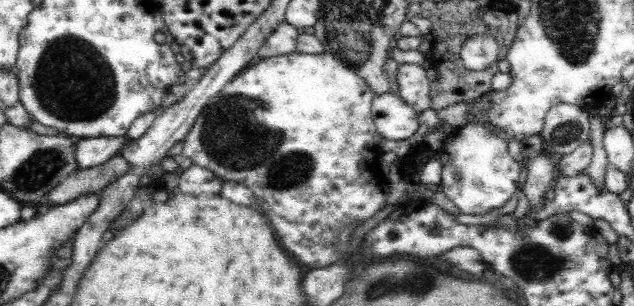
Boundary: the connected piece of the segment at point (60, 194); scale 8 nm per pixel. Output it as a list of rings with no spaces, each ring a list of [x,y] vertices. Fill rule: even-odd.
[[[115,154],[105,163],[100,163],[91,169],[77,170],[69,177],[63,179],[55,189],[46,196],[46,205],[43,210],[53,205],[67,205],[81,195],[97,193],[121,175],[129,171],[128,161],[121,154]]]

